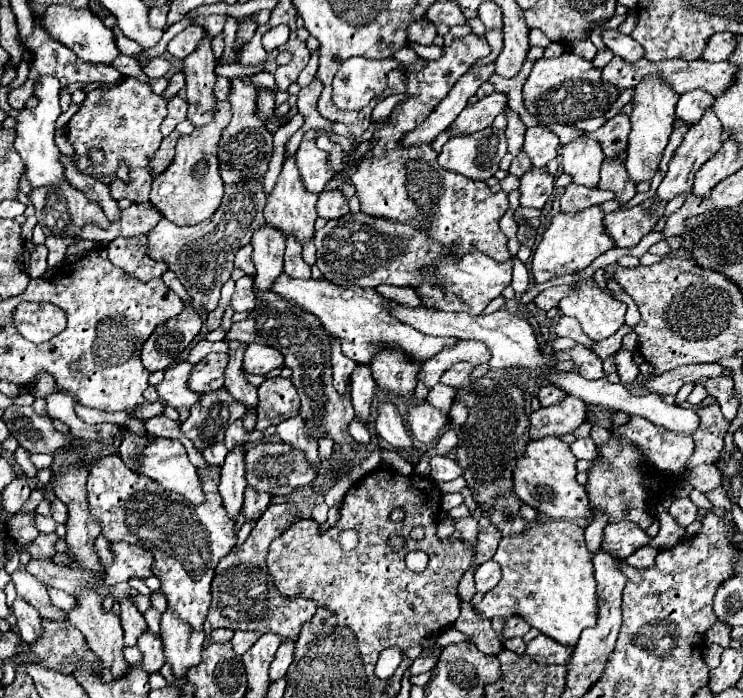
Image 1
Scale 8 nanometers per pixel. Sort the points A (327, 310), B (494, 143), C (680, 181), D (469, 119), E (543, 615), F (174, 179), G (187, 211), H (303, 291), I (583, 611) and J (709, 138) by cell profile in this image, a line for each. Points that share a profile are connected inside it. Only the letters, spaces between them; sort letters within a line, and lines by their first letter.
A H
B
C J
D
E I
F G

